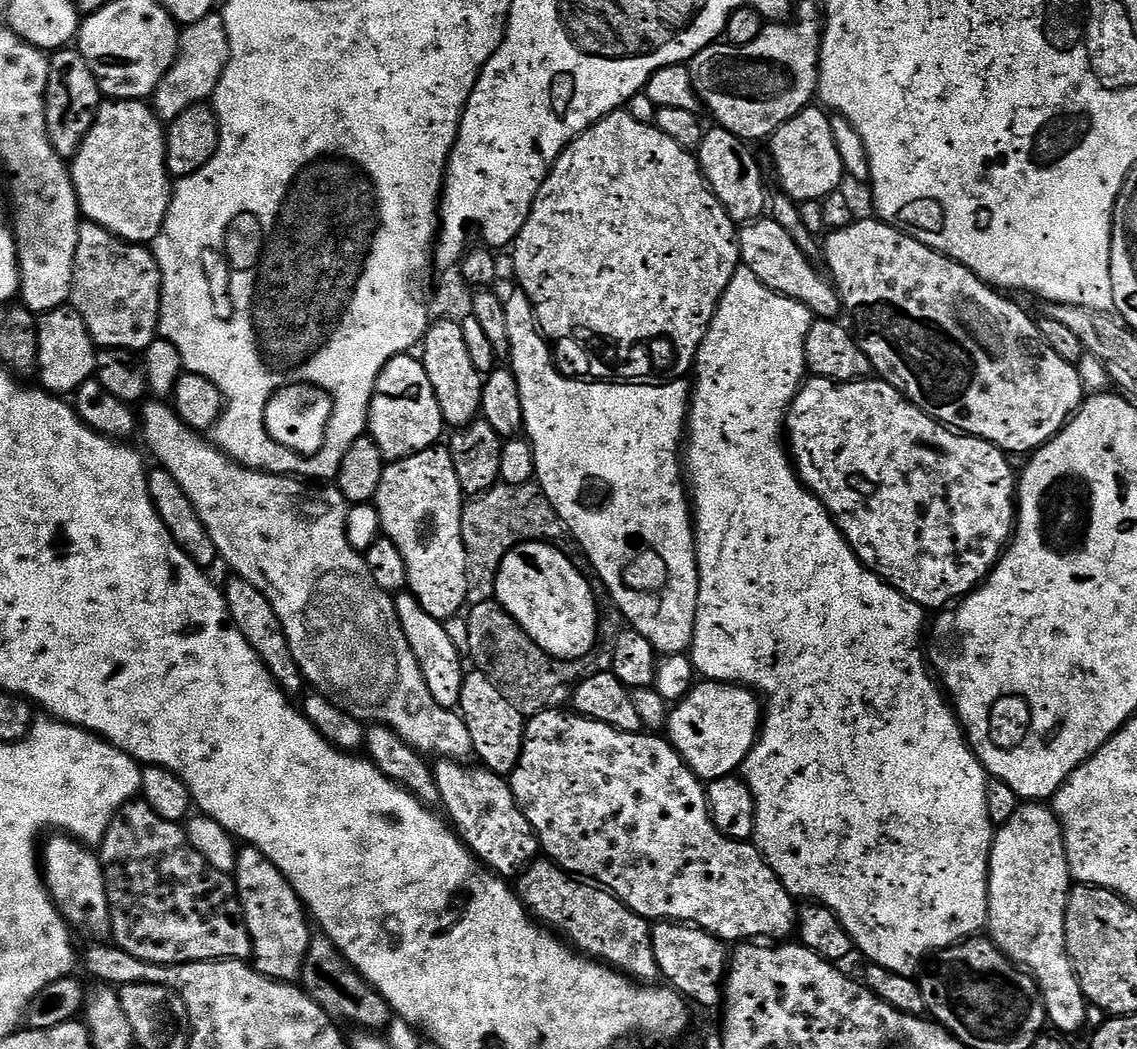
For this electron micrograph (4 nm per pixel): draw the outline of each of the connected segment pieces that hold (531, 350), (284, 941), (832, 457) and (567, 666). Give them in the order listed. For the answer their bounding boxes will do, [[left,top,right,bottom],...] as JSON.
[[504,290,700,642],[234,866,312,982],[787,376,1018,610],[467,598,588,718]]

